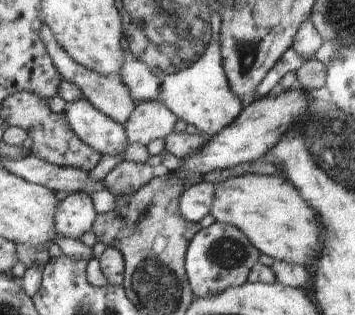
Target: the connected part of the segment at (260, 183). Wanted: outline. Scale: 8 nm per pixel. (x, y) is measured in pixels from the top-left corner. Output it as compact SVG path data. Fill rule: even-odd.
M243 174L243 176L231 176L214 186L214 198L210 213L216 222L235 225L248 237L248 240L259 250L260 254L269 256L276 261L291 262L302 265L315 260L319 254L315 252L315 246L319 246L319 224L315 222L315 214L300 192L285 180L281 175L268 176L267 174Z

